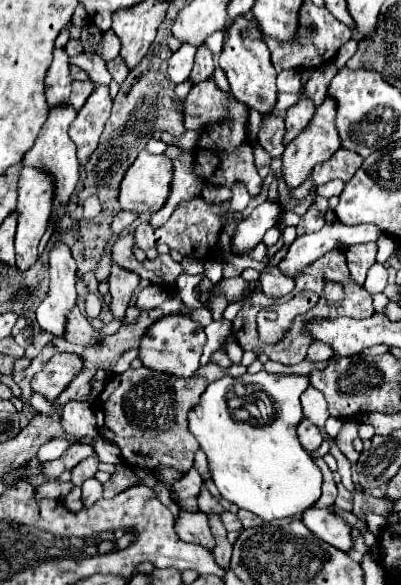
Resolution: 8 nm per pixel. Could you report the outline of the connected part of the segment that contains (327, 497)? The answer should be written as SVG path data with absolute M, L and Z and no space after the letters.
M317 458L315 464L317 464L317 466L321 468L321 472L323 472L323 494L321 494L321 498L317 500L315 508L325 508L325 506L331 506L331 504L335 502L335 498L337 498L337 486L335 486L333 474L331 474L331 470L327 468L327 464L323 462L323 458Z

